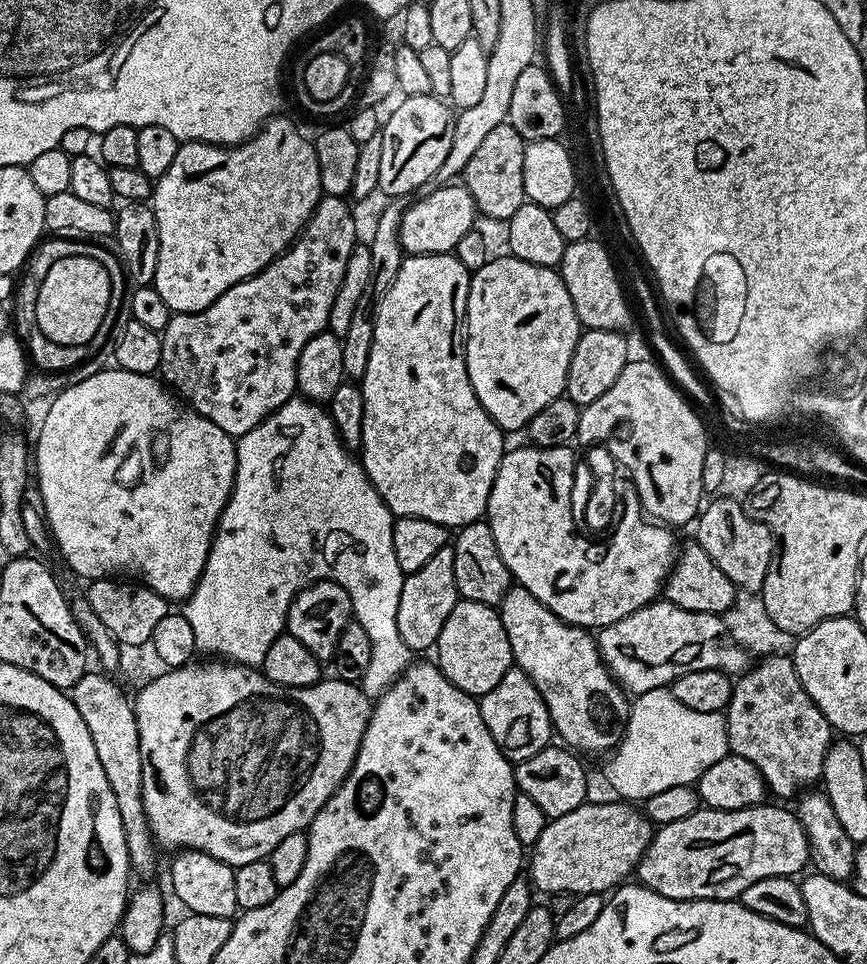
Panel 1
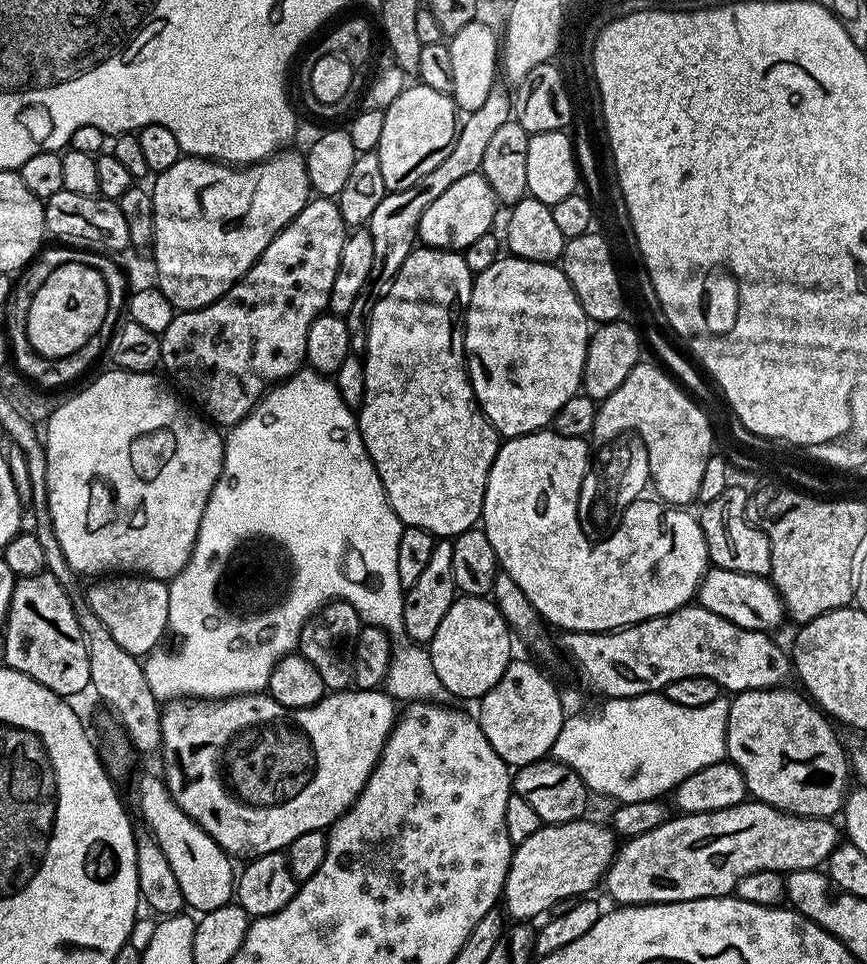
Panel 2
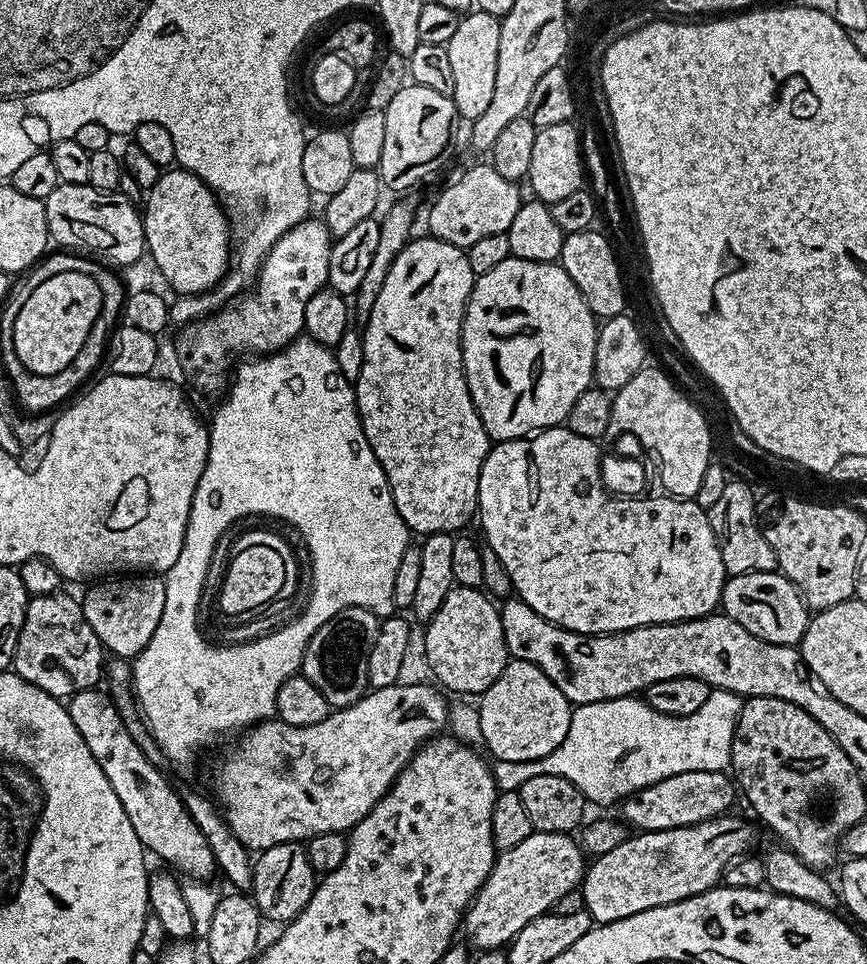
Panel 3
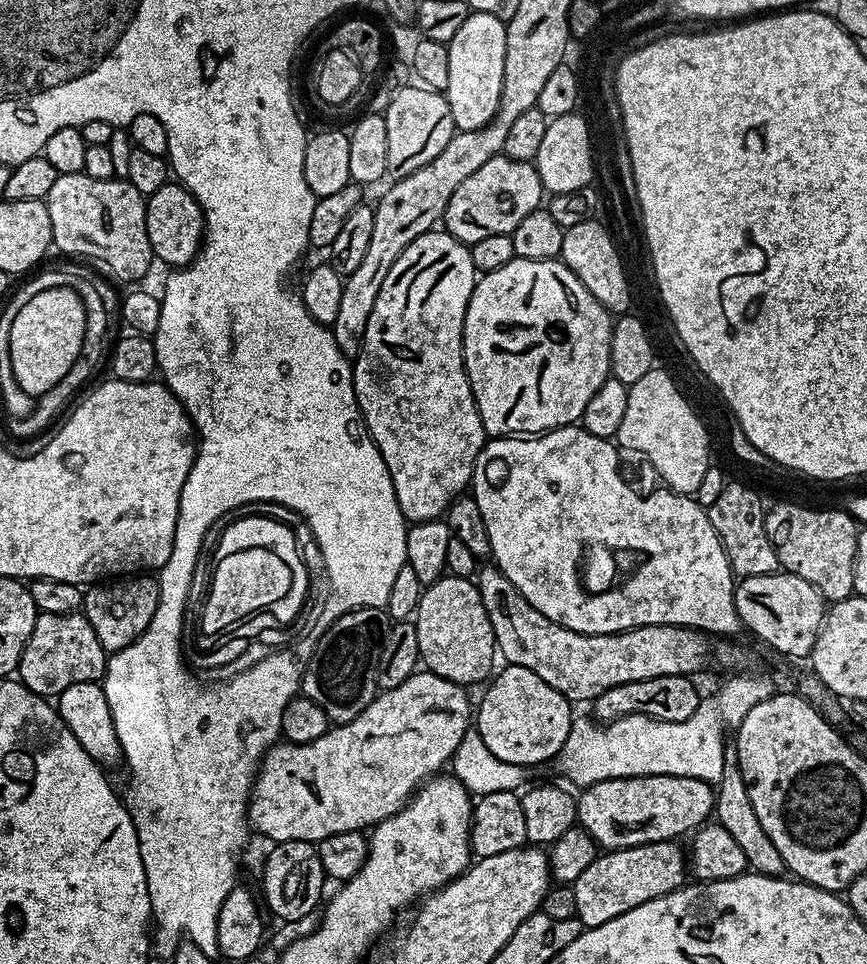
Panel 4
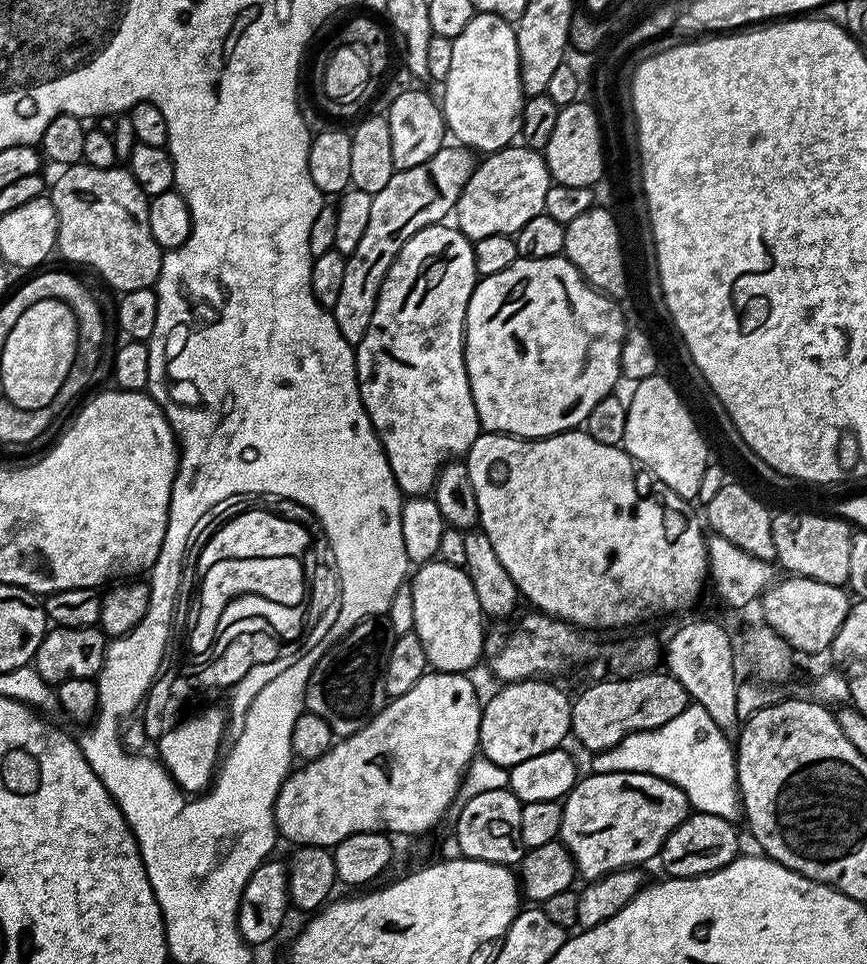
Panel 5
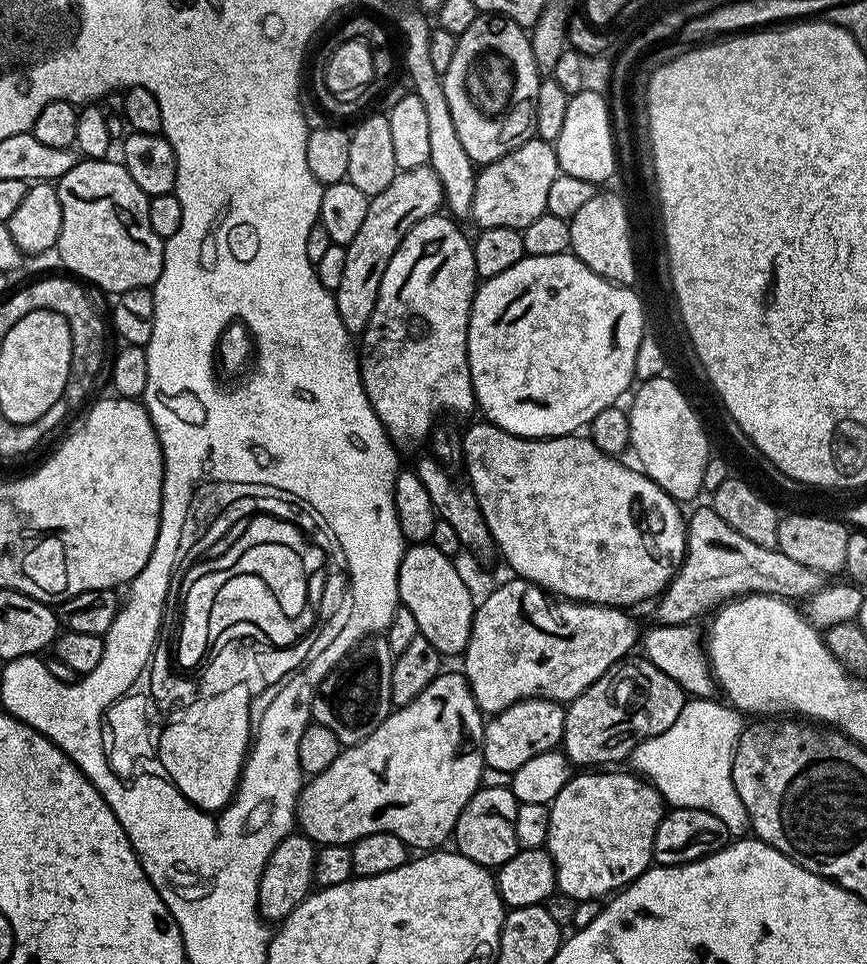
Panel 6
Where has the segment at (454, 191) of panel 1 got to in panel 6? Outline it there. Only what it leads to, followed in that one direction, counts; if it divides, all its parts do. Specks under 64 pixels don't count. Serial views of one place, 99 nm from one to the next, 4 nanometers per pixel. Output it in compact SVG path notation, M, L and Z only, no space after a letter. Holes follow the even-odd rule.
M539 138L527 140L510 154L483 165L477 171L471 223L476 223L475 227L480 230L494 226L510 226L522 230L530 226L534 218L548 211L546 198L554 178L560 173L555 147L549 141Z

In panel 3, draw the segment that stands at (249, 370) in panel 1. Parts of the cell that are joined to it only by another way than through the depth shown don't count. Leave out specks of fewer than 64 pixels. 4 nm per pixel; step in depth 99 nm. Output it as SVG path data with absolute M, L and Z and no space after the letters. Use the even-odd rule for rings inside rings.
M320 218L303 220L298 222L298 226L286 230L286 234L282 234L282 238L274 242L274 246L260 263L260 270L256 274L251 291L241 295L235 302L225 303L228 305L224 309L221 307L215 314L209 314L181 327L184 329L181 330L180 337L176 340L176 360L180 363L185 378L200 392L221 391L220 393L223 393L229 387L230 373L234 368L232 356L244 358L249 354L271 354L280 351L281 348L285 348L297 339L304 332L306 302L310 302L310 298L314 298L314 294L322 291L328 283L333 243L334 238L328 232L323 219Z

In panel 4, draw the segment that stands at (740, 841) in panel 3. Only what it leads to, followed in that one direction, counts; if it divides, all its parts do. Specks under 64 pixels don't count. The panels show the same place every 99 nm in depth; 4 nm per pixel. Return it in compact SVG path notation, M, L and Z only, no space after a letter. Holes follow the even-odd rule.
M663 840L662 842L654 842L653 844L643 844L642 846L630 846L629 848L617 848L615 850L604 850L597 855L594 862L590 862L590 866L586 866L586 870L582 870L582 874L578 874L578 878L570 885L574 890L574 899L578 906L576 911L576 919L580 921L584 928L597 928L602 926L602 922L610 922L610 918L618 918L618 914L626 914L626 910L634 910L634 906L642 906L642 902L650 902L659 896L670 894L676 888L684 887L686 883L686 852L685 849L679 848L676 840Z

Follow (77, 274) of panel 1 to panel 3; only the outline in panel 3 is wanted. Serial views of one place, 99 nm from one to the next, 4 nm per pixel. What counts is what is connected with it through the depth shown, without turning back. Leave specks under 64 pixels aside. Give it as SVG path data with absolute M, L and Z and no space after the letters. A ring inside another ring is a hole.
M56 276L56 280L48 280L24 304L20 320L16 320L16 348L20 348L20 360L24 360L20 368L30 376L34 370L60 374L64 364L72 360L72 352L80 348L84 332L88 332L88 324L96 316L96 308L100 308L100 292L96 292L96 284L88 276Z

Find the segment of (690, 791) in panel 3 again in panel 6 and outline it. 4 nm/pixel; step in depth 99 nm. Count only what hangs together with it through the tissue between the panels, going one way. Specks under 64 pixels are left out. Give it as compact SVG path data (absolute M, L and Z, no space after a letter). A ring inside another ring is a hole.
M584 770L581 776L573 775L562 786L558 798L549 807L550 830L546 845L556 871L556 886L559 892L576 901L599 901L600 896L615 894L627 888L653 863L652 847L658 822L664 816L666 805L660 791L639 775L616 770Z

